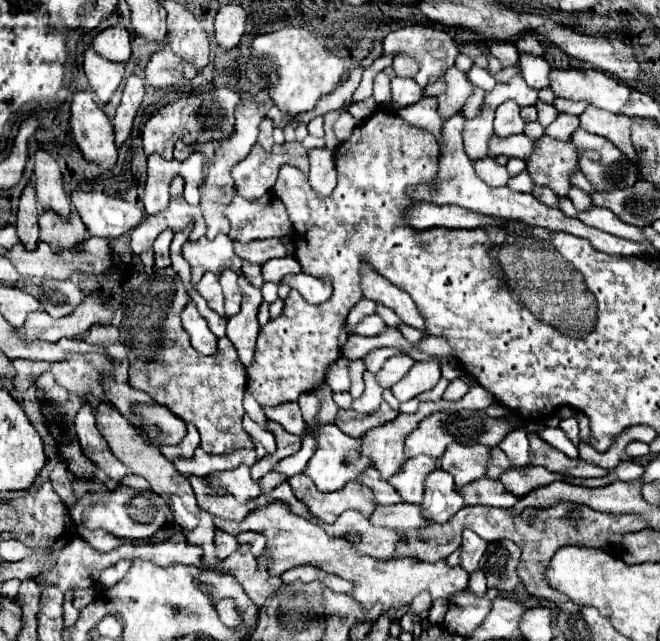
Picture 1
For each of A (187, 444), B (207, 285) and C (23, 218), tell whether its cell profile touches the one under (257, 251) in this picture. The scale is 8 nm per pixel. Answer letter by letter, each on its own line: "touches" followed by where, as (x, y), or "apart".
A: apart
B: apart
C: apart

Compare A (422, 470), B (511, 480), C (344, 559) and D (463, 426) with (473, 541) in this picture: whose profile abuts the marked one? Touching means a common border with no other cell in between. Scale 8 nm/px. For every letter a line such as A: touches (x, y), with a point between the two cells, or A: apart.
A: apart
B: apart
C: touches (464, 569)
D: apart

